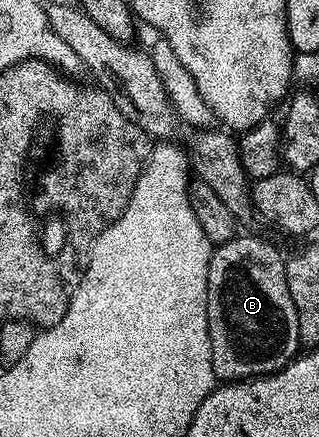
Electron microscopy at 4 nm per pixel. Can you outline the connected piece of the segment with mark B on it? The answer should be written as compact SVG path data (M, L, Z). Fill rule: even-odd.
M236 234L211 252L207 278L207 324L215 378L219 381L272 375L300 354L297 309L289 297L287 264L267 239Z

